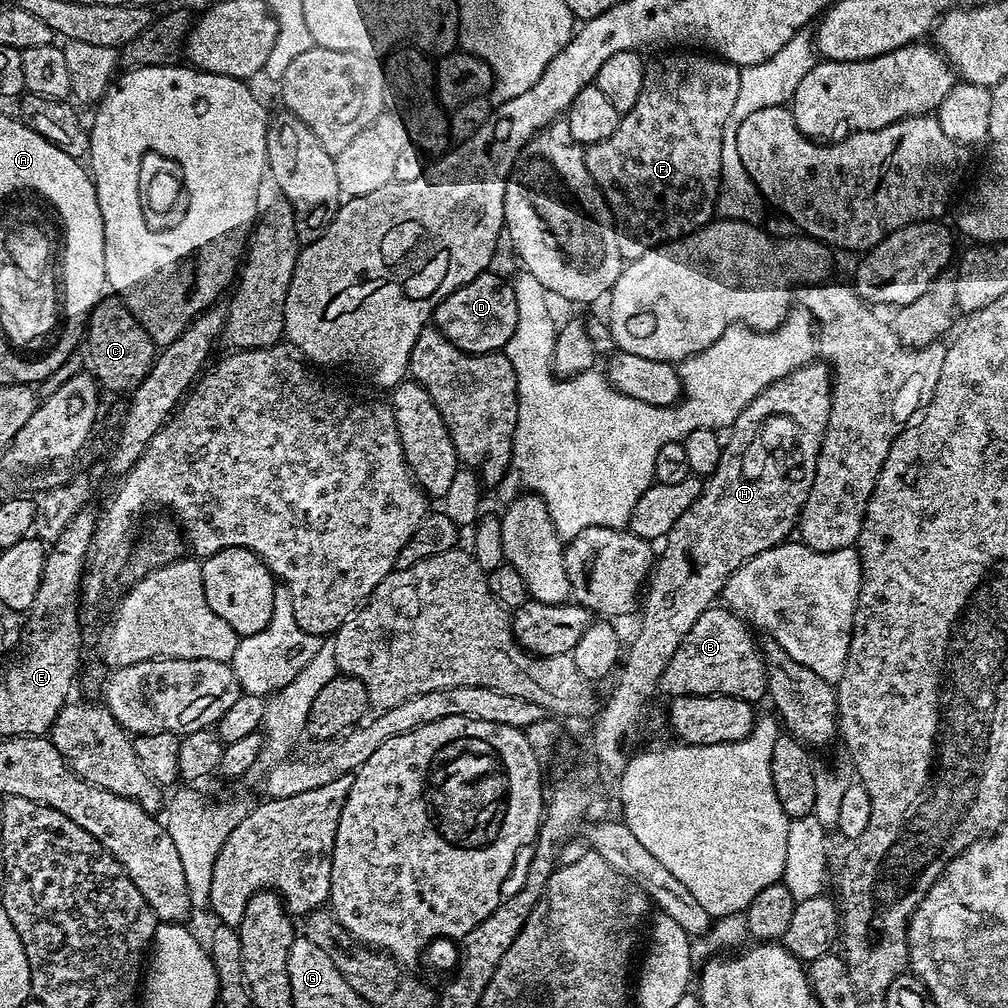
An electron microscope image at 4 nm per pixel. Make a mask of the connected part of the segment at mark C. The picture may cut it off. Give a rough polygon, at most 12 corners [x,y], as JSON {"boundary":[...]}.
{"boundary":[[115,295],[93,306],[86,368],[131,393],[158,345]]}

